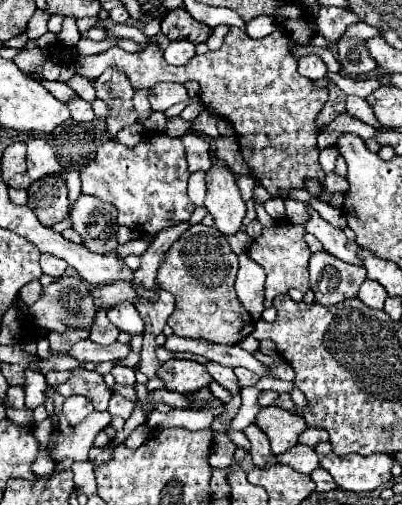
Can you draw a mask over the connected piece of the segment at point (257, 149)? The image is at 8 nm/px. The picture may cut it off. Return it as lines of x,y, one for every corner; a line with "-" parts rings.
229,28
223,46
217,52
195,54
185,66
169,66
159,46
149,44
137,54
111,48
93,56
79,56
77,74
97,80
107,68
121,70
133,88
151,88
159,82
195,80
200,85
200,98
217,116
231,122
245,162
257,174
257,180
275,194
277,190
303,188
305,178
323,180
325,174
317,164
317,130
315,118
327,102
327,90
297,72
297,60
289,50
289,36
283,30
253,40
239,28

